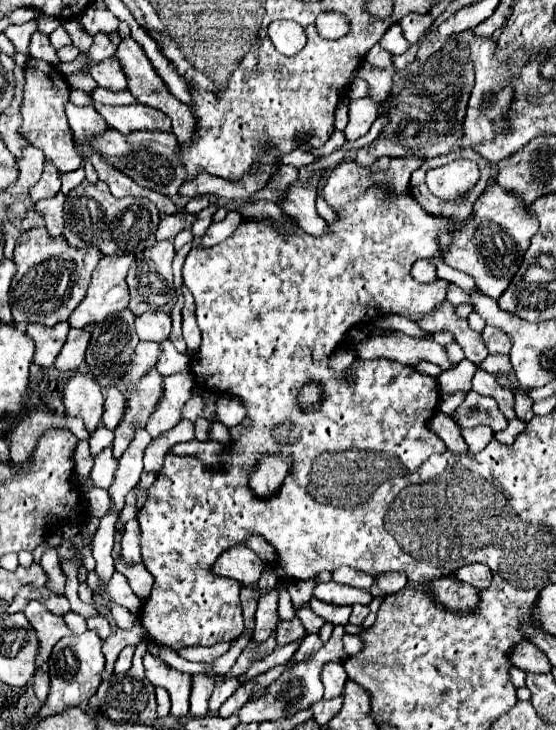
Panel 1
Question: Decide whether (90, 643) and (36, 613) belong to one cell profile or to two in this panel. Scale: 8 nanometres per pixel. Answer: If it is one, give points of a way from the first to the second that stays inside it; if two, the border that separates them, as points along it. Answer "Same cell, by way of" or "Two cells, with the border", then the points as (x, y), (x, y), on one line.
Two cells, with the border (47, 663), (50, 659), (53, 647), (59, 642), (59, 639), (62, 639), (63, 637), (72, 634)

